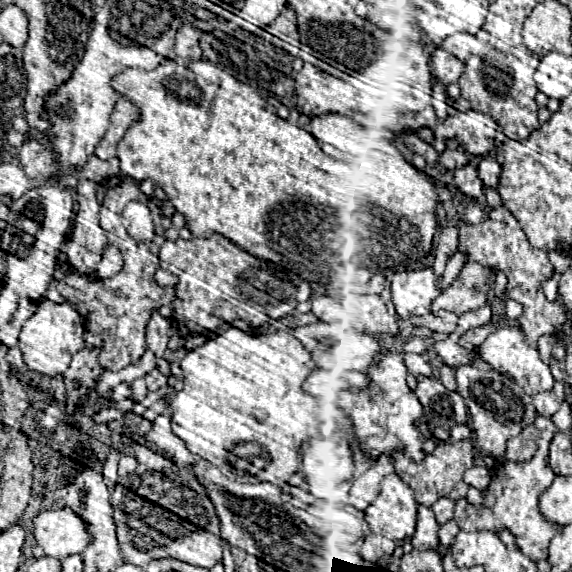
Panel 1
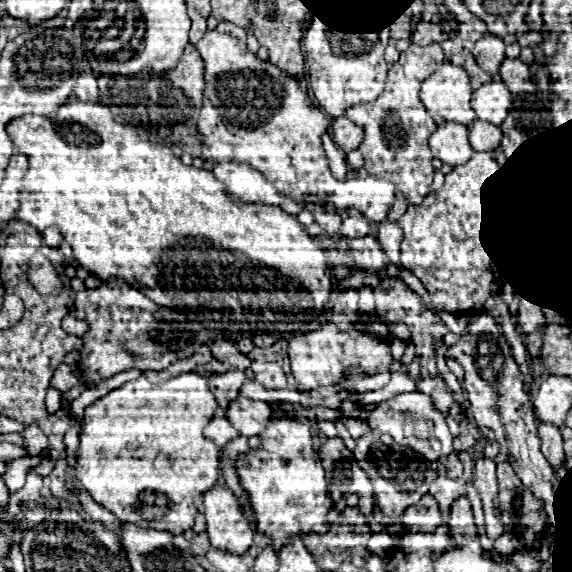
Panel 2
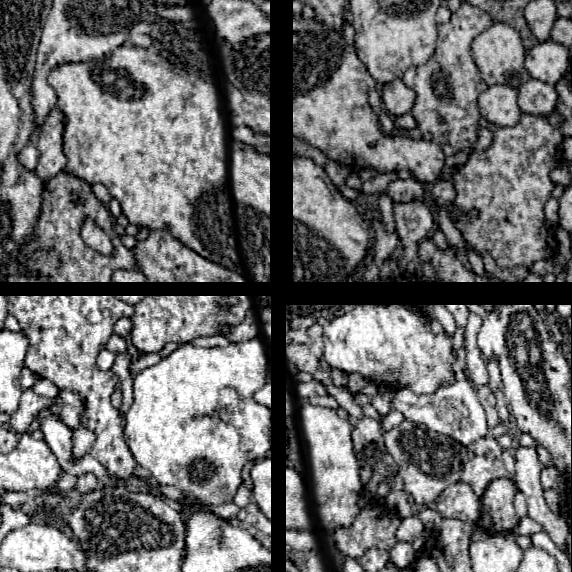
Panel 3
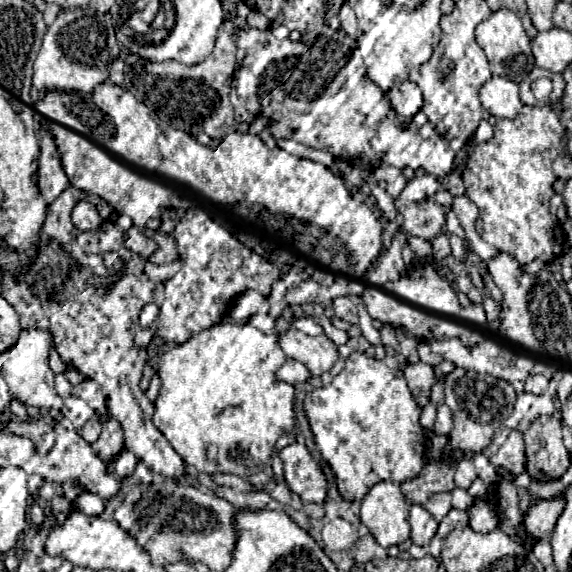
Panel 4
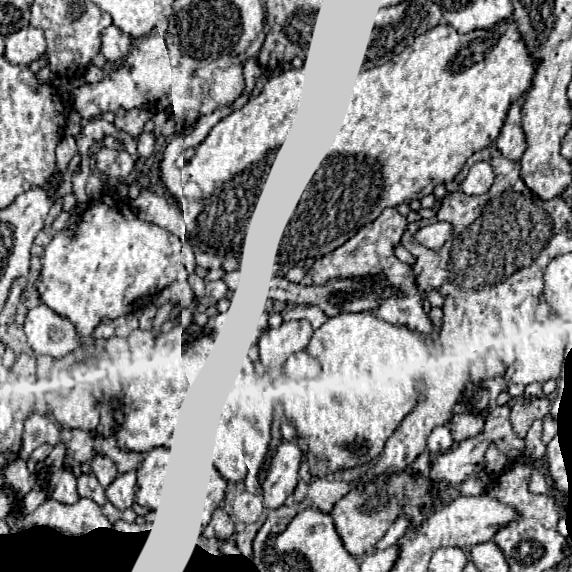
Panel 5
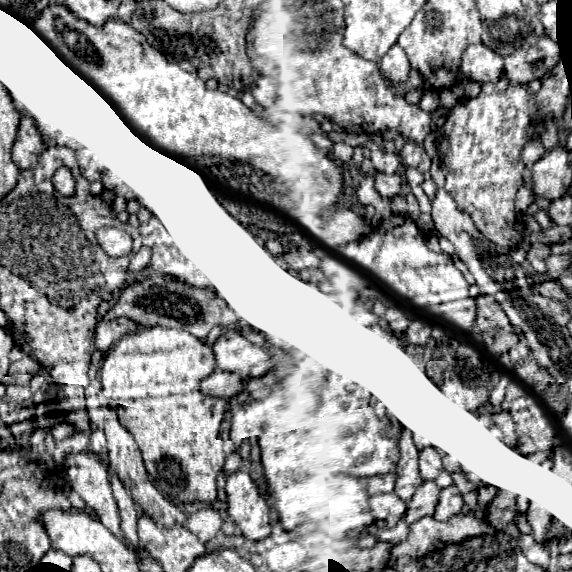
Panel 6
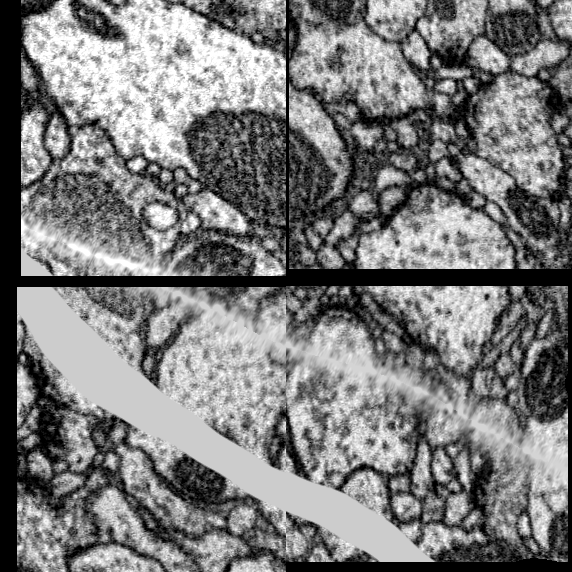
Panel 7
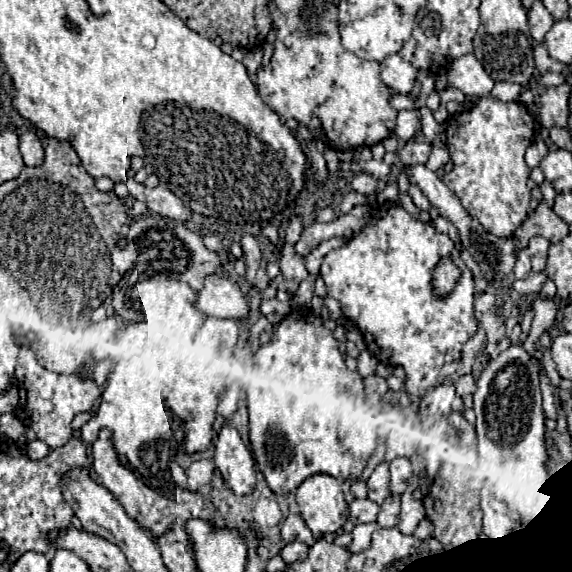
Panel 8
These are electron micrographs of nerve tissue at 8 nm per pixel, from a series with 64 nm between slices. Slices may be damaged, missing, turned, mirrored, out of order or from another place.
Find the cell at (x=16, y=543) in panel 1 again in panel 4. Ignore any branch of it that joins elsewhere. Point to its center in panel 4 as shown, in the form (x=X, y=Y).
(x=9, y=512)

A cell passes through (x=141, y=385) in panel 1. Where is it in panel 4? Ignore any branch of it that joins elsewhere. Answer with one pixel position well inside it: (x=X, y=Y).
(x=89, y=390)

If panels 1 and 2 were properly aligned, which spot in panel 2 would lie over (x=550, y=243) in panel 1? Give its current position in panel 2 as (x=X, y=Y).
(x=450, y=309)

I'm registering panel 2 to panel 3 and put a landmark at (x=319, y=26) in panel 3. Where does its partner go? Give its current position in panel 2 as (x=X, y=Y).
(x=274, y=64)

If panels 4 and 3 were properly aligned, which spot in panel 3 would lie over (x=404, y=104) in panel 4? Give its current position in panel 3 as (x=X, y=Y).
(x=396, y=107)

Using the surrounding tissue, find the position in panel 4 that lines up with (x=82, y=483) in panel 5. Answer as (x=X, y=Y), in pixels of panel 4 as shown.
(x=464, y=512)

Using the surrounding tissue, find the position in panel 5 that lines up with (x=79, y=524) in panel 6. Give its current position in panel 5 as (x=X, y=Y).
(x=457, y=516)

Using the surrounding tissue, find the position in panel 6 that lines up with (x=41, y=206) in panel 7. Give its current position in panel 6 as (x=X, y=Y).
(x=4, y=218)

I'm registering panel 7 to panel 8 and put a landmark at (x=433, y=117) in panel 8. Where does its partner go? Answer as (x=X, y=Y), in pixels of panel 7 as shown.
(x=453, y=95)

